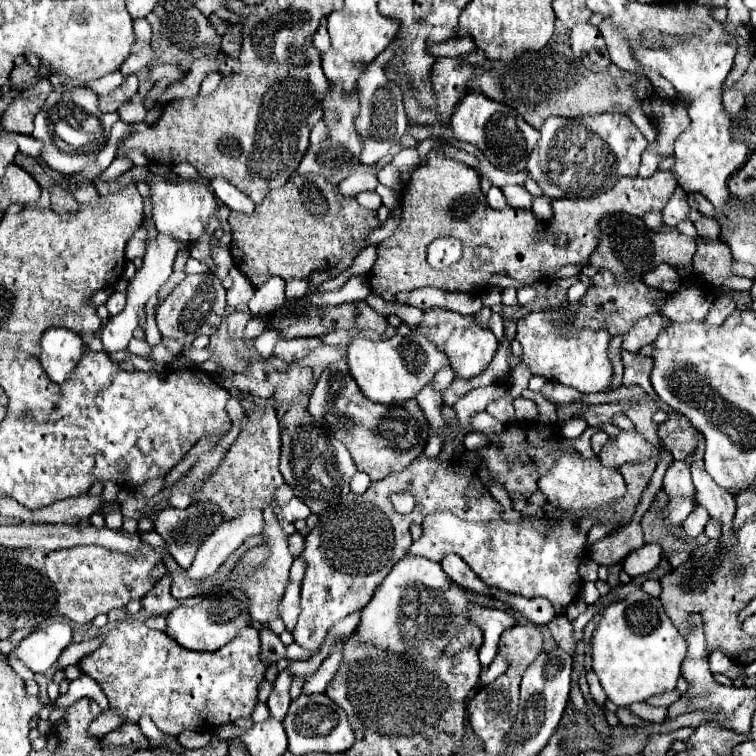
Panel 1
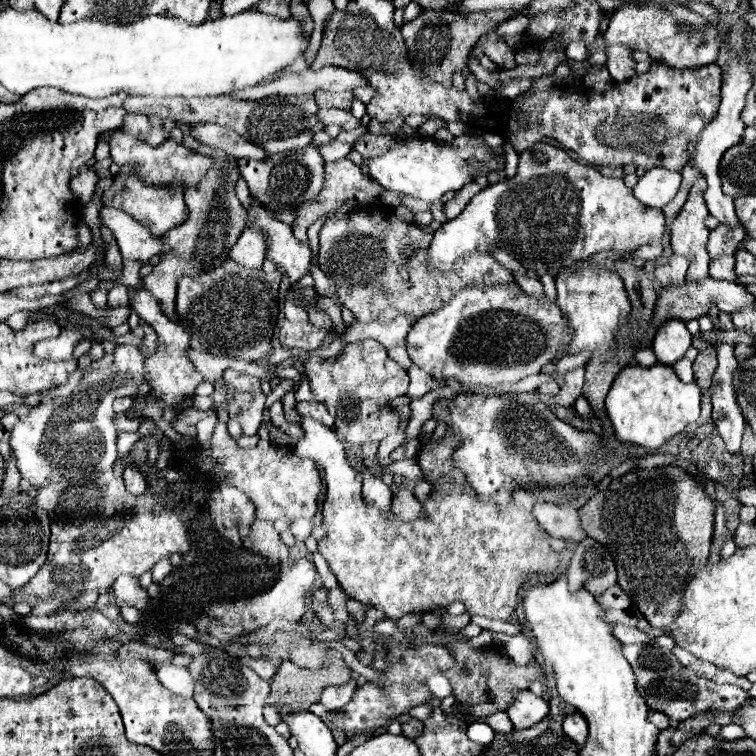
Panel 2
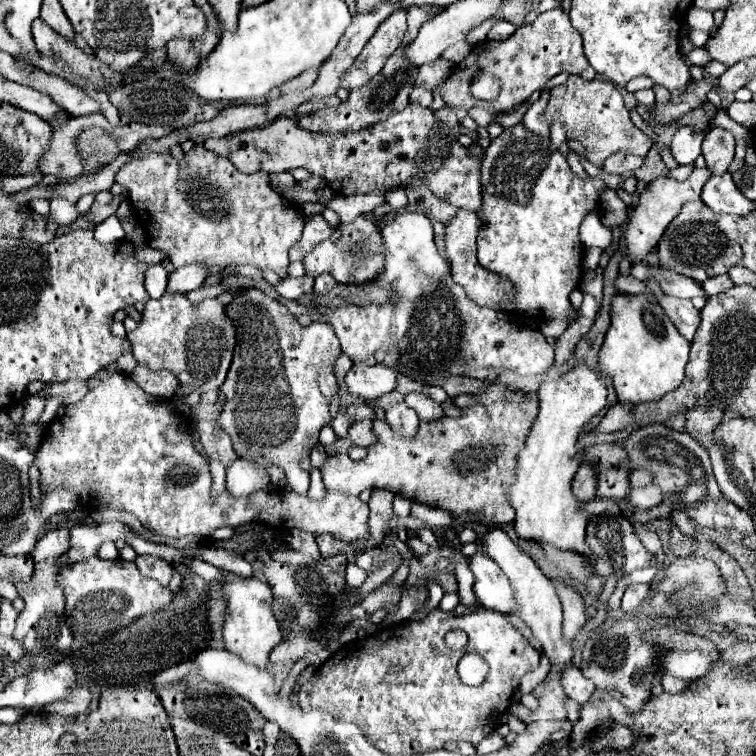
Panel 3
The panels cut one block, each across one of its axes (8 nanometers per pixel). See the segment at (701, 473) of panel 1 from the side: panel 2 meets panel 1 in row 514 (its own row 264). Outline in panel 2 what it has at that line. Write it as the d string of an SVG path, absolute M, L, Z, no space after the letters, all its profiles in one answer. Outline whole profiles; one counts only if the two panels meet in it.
M722 256L710 262L710 276L716 280L736 280L738 274L734 272L734 256Z

